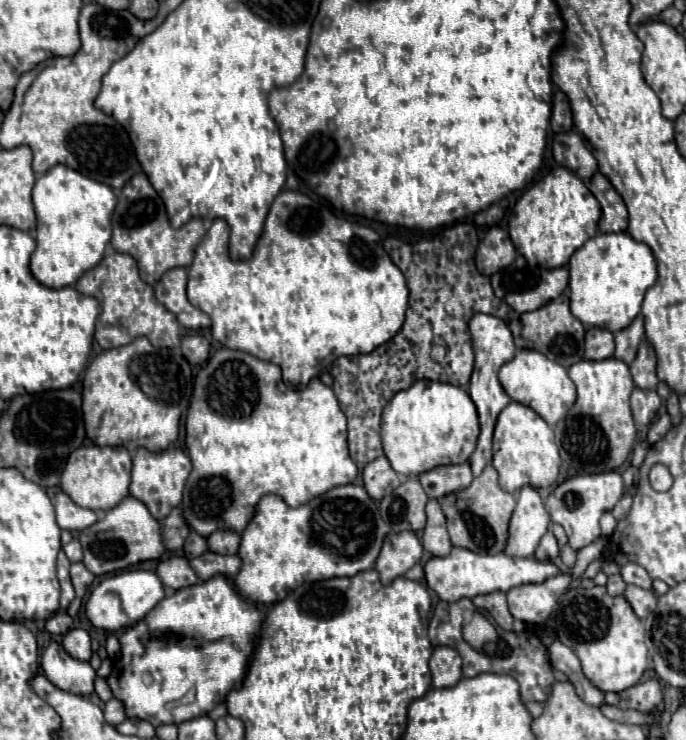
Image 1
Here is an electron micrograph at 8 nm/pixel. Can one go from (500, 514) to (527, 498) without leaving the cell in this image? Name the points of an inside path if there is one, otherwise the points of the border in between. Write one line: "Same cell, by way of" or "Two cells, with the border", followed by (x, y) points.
Two cells, with the border (503, 552), (505, 542), (508, 538), (508, 525), (510, 522), (510, 517), (512, 516), (514, 509), (516, 508), (516, 495)

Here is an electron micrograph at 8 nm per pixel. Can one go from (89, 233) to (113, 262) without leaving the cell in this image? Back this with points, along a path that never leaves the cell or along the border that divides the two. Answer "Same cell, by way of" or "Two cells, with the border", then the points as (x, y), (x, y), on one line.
Two cells, with the border (73, 286), (86, 271), (93, 269), (100, 263), (107, 251)

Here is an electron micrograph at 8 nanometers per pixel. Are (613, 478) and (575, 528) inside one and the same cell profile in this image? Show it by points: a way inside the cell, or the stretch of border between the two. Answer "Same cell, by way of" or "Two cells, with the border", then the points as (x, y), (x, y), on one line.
Same cell, by way of (597, 504)

